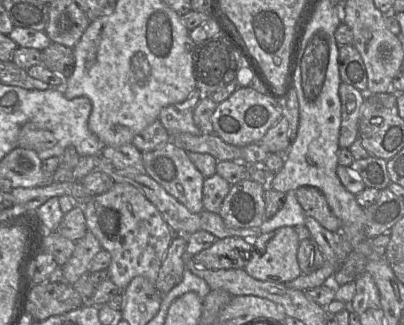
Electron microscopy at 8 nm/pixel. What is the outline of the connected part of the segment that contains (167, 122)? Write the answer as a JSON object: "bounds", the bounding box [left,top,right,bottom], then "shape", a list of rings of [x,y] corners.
{"bounds":[158,87,203,136],"shape":[[[196,87],[183,102],[161,109],[158,120],[166,128],[170,136],[172,133],[181,132],[196,136],[203,134],[193,120],[194,108],[200,100],[202,100],[200,90]]]}

